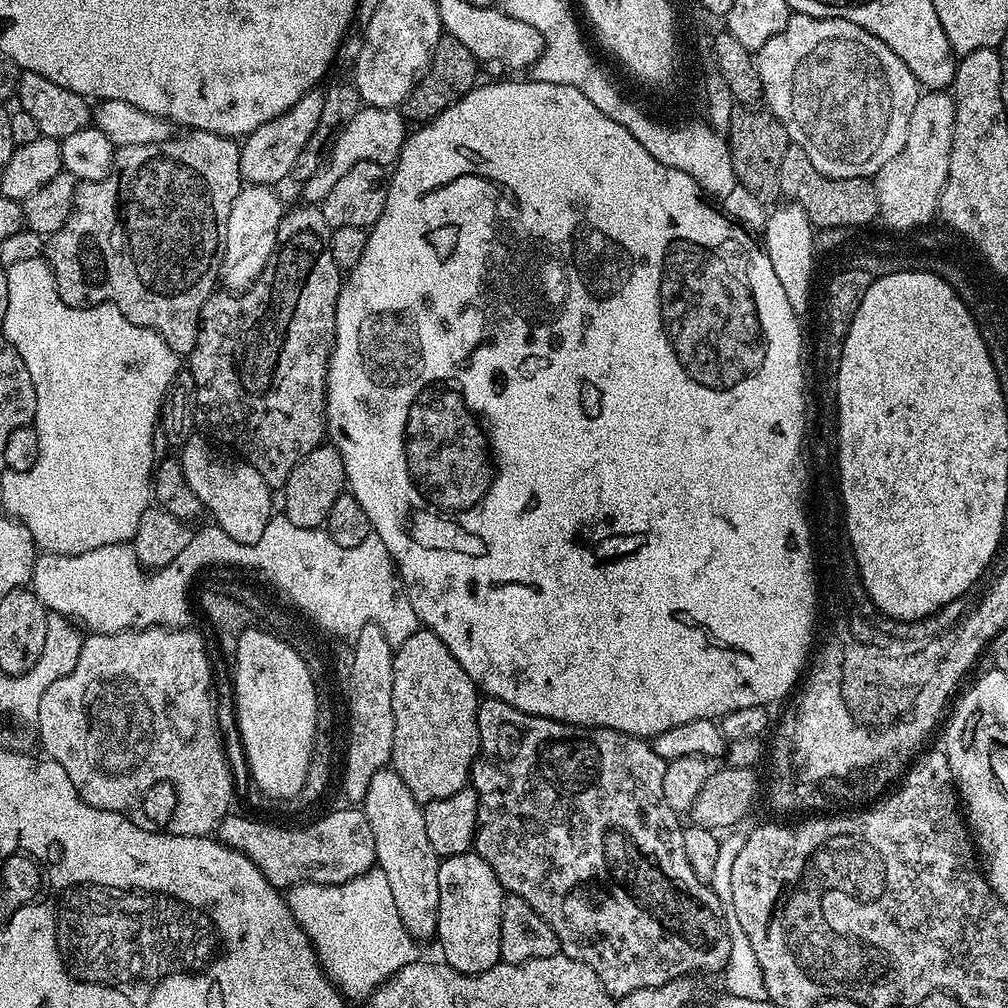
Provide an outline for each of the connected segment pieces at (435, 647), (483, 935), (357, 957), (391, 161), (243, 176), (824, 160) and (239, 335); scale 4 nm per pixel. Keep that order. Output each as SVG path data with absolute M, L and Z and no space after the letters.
M418 630L406 638L395 649L394 662L394 746L390 768L405 782L420 805L435 800L450 798L458 790L469 787L472 775L472 763L480 753L480 735L478 734L478 706L482 699L476 683L462 670L458 658L446 650L442 638L433 632Z
M469 850L445 856L438 866L439 903L435 939L444 951L443 963L462 974L477 976L490 970L500 959L500 927L505 890L494 870Z
M373 866L366 874L341 884L296 884L287 889L286 899L298 926L308 936L312 949L320 960L320 967L349 1001L367 1001L379 984L384 984L395 972L402 970L402 966L417 959L417 941L407 932L399 918L386 874L377 866Z
M361 107L360 112L354 114L350 126L346 126L346 130L338 134L338 142L334 142L328 161L320 167L318 174L314 174L314 178L310 178L303 185L304 196L308 199L305 201L322 202L326 194L334 190L334 182L338 182L338 178L342 178L342 174L346 174L350 166L358 166L358 162L369 160L385 166L395 165L406 139L404 124L406 125L406 117L403 111L395 108Z
M313 90L307 92L290 110L270 118L270 122L262 122L258 130L243 137L240 144L240 179L245 185L266 184L276 186L279 180L288 180L294 170L294 162L298 162L298 154L302 154L302 146L310 139L310 134L318 127L318 118L322 115L324 92Z
M792 14L789 15L787 26L760 49L756 56L756 65L759 66L760 76L764 79L762 100L767 111L779 118L784 129L788 131L789 141L802 146L802 150L810 154L810 162L814 162L814 170L826 174L826 178L835 180L872 178L882 170L882 166L886 166L886 162L890 162L890 158L902 154L902 146L906 146L906 134L910 126L910 114L914 114L914 106L918 106L922 86L914 78L910 66L906 66L906 62L902 62L902 58L898 58L898 54L894 54L894 50L890 50L890 46L886 46L882 38L870 34L870 30L862 30L862 26L854 26L854 22L846 22L842 18L814 18Z
M304 206L308 208L296 208L285 211L280 219L278 234L274 242L274 250L258 278L245 292L236 295L214 294L204 303L200 311L200 329L198 338L194 342L192 355L187 357L186 368L191 372L196 387L196 419L202 429L217 445L229 444L235 455L244 460L268 483L273 490L283 489L286 478L290 478L290 470L310 454L326 436L326 390L328 389L328 363L332 357L332 347L336 337L336 307L338 306L338 294L342 283L342 269L334 262L334 254L330 254L330 238L332 227L326 222L319 207Z

